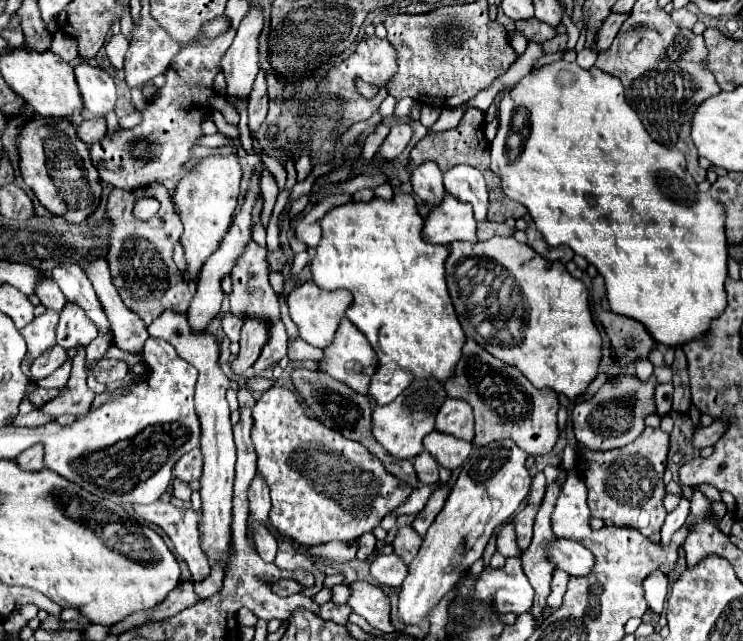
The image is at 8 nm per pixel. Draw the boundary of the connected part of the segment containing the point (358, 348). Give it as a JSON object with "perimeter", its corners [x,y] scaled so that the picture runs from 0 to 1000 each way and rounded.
{"perimeter":[[[466,496],[458,502],[458,512],[452,515],[452,530],[447,530],[444,543],[436,543],[436,559],[428,565],[431,580],[468,599],[471,605],[476,605],[485,615],[495,615],[495,596],[498,596],[506,571],[509,571],[506,549],[498,540],[495,527],[490,527],[487,518]]]}

